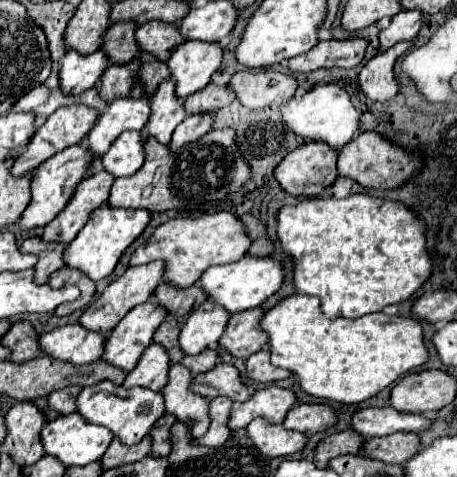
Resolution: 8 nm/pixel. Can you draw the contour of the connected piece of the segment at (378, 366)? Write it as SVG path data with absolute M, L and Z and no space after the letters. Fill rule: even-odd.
M294 294L280 300L264 314L262 328L270 336L274 366L298 374L306 394L342 404L368 400L400 376L428 362L424 330L416 318L388 316L384 312L366 314L356 320L326 318L316 296Z

